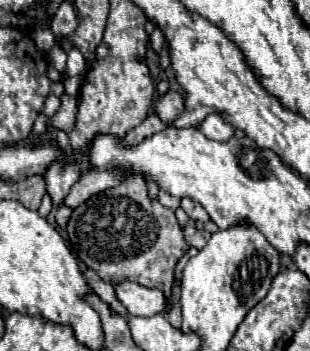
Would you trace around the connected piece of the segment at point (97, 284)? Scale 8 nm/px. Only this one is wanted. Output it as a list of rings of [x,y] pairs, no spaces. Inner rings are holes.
[[[85,270],[85,276],[87,276],[87,280],[89,280],[89,286],[97,292],[97,296],[99,296],[115,314],[127,316],[127,308],[117,300],[115,290],[113,290],[113,286],[111,286],[109,282],[101,280],[101,278],[97,276],[97,272],[93,272],[93,270]]]

